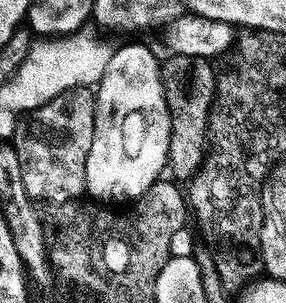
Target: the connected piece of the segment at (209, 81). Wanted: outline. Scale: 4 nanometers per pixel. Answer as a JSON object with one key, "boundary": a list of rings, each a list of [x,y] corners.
{"boundary":[[[169,55],[160,65],[162,90],[170,114],[170,150],[167,167],[177,181],[195,177],[204,162],[208,139],[208,111],[216,93],[216,68],[207,56]]]}

